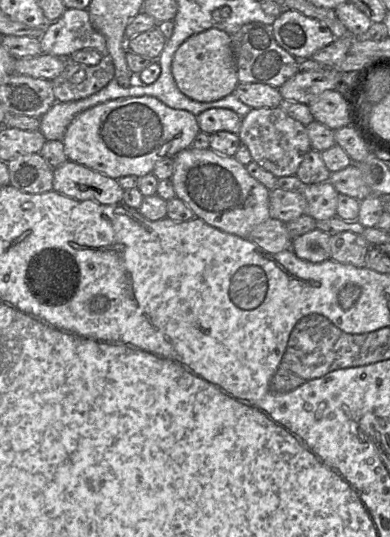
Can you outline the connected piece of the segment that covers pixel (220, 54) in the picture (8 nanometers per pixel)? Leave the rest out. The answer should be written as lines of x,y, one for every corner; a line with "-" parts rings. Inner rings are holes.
218,27
194,34
176,50
172,75
179,90
198,102
212,102
232,94
239,83
231,35

